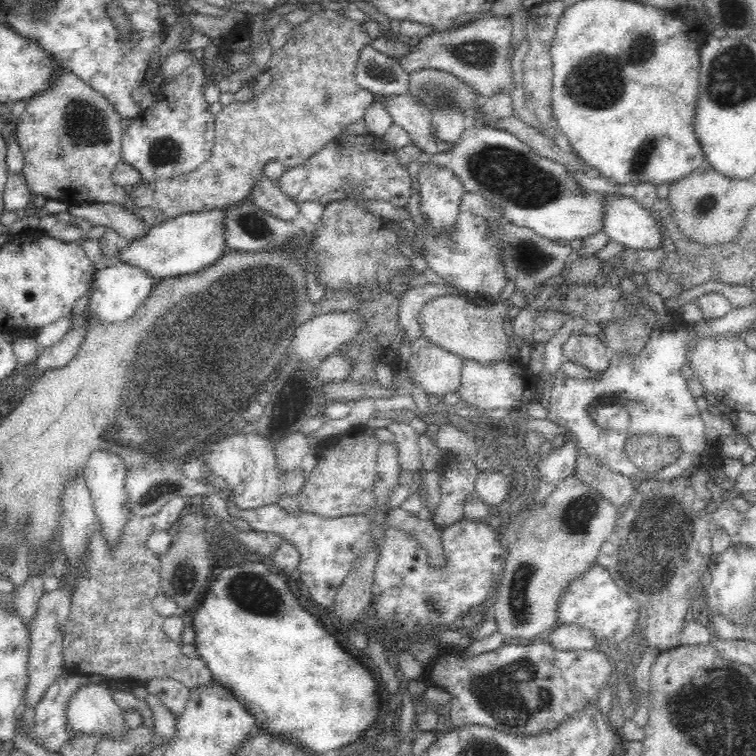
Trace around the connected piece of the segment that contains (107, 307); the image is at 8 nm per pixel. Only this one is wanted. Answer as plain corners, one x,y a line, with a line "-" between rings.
115,262
109,266
99,266
94,272
87,305
87,316
93,318
93,322
106,320
108,322
122,322
123,319
135,314
136,310
150,297
159,280
149,274
141,266
133,263

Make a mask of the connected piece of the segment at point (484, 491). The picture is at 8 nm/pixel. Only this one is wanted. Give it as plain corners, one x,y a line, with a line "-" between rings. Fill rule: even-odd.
482,471
476,479
477,496
486,504
498,505
510,496
514,484
516,480
512,474

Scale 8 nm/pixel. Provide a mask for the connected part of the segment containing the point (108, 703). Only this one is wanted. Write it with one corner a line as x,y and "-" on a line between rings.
80,683
70,692
66,704
67,726
77,732
105,732
106,737
124,734
124,712
114,703
108,685

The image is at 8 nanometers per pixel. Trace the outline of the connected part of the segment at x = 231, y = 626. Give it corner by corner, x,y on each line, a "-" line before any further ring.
248,561
240,565
232,565
227,569
222,568
222,572
217,575
205,592
202,604
195,610
191,624
196,632
196,642
194,644
198,647
198,657
204,659
206,665
210,667
211,677
214,677
214,681
233,692
240,705
254,717
257,726
269,727
273,734
292,734
293,738
297,738
302,746
313,750
315,754
321,755
328,750
342,748
342,746
348,746
348,744
356,742
376,722
380,709
382,709
382,702
380,702
378,682
374,680
368,666
360,664
356,656
346,652
340,646
340,642
324,628
320,620
300,606
298,598
294,597
292,591
288,588
286,579
281,575
272,573
261,561

